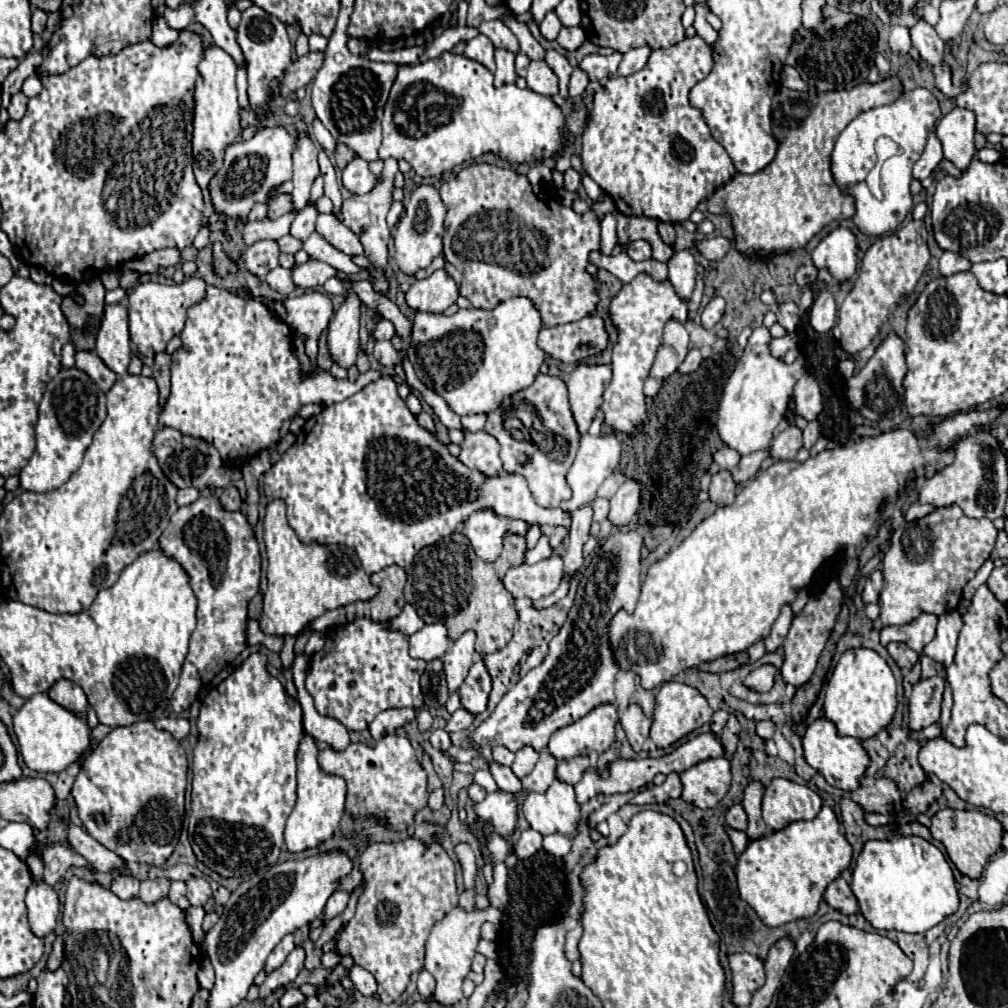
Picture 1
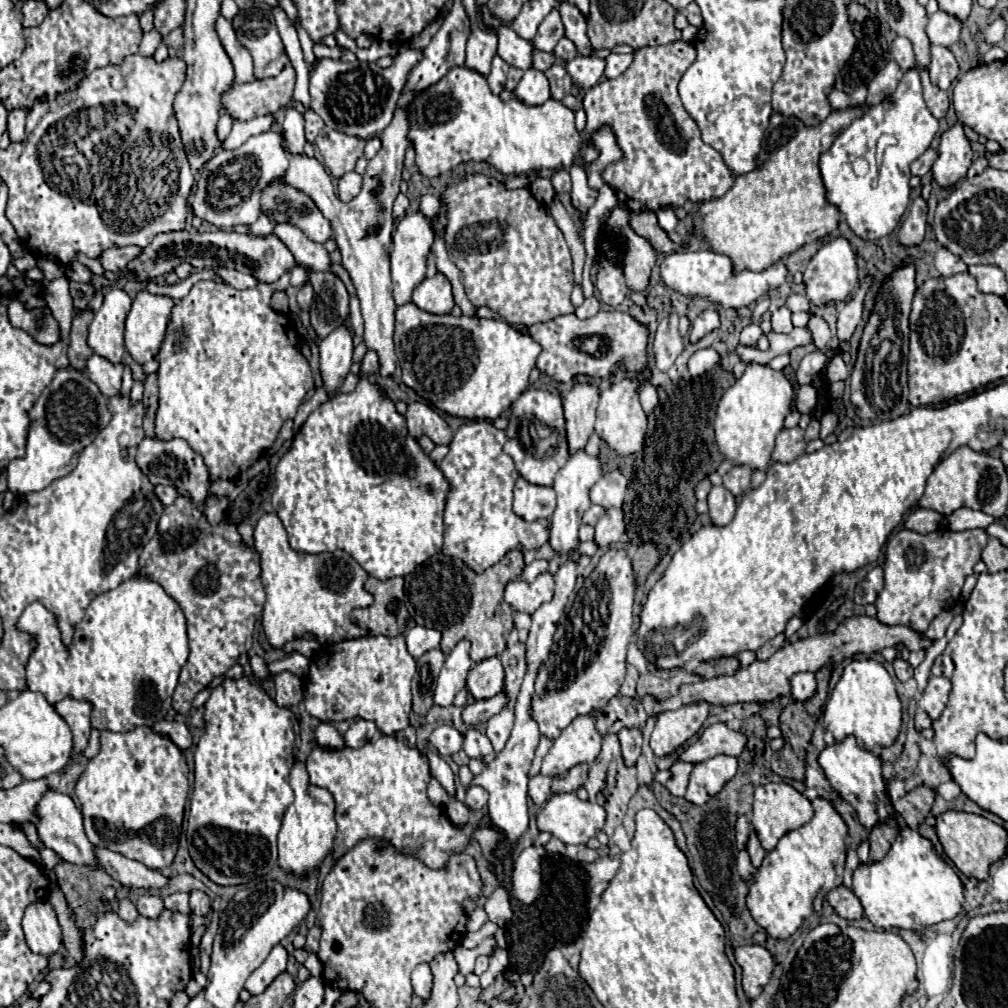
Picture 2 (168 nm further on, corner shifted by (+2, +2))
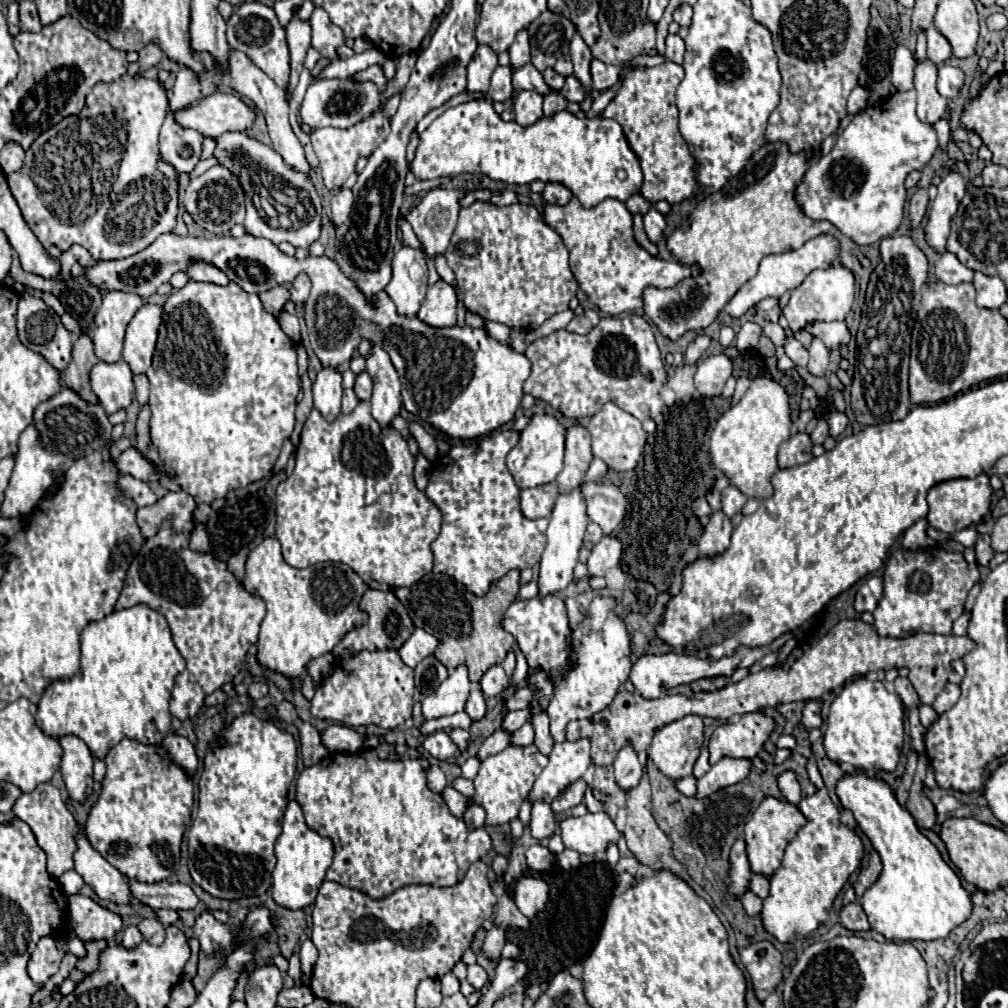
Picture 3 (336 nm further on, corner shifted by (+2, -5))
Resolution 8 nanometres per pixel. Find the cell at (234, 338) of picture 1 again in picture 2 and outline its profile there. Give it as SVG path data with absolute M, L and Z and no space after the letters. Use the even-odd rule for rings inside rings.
M286 272L278 282L274 284L256 284L254 288L248 288L248 290L236 290L224 282L214 282L214 280L200 280L192 286L190 294L184 296L182 300L178 300L172 308L172 314L170 314L170 322L168 322L168 328L166 328L166 336L162 340L162 346L158 350L158 360L160 360L160 366L158 366L158 388L160 388L160 394L158 394L158 410L156 410L156 436L160 440L172 440L172 438L182 438L188 442L188 446L200 454L204 458L204 464L208 466L208 474L210 474L210 482L218 482L218 480L234 480L240 472L248 470L276 440L284 420L288 418L294 418L296 416L296 410L298 406L302 404L302 398L306 396L306 392L310 388L314 388L312 384L312 372L310 372L310 364L308 360L302 356L300 348L298 348L298 330L296 330L296 324L290 322L286 316L274 312L270 308L270 296L274 290L284 290L288 288L290 284L290 274Z

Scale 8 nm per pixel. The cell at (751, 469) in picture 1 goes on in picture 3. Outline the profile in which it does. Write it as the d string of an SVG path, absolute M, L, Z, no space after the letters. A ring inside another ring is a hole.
M728 485L728 487L722 491L722 511L724 511L728 517L732 517L734 513L738 513L738 511L744 507L746 499L748 499L748 497L746 497L738 487Z

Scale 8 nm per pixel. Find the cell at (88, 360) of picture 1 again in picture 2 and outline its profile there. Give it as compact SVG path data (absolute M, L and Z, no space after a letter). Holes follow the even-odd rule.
M94 354L88 360L86 366L86 376L100 388L100 392L104 396L116 396L120 392L122 386L122 372L124 372L124 364L112 364L106 358Z

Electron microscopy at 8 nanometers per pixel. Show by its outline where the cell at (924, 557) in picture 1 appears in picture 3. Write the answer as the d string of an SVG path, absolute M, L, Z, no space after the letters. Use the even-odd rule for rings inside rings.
M940 547L934 549L896 549L888 563L886 563L886 573L884 573L884 597L880 599L878 607L874 609L874 627L878 635L886 637L904 637L910 633L938 633L938 635L948 635L952 623L964 613L964 601L968 591L972 589L974 583L980 581L980 571L974 565L968 565L964 555L960 551L946 551Z

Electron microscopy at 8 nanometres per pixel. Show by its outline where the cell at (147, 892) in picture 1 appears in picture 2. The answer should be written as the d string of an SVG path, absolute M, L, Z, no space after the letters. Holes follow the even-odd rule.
M146 892L144 896L138 898L136 908L138 908L138 914L140 914L140 916L146 916L146 918L156 920L156 918L160 916L160 912L164 910L164 904L162 904L162 898L160 898L160 896Z

